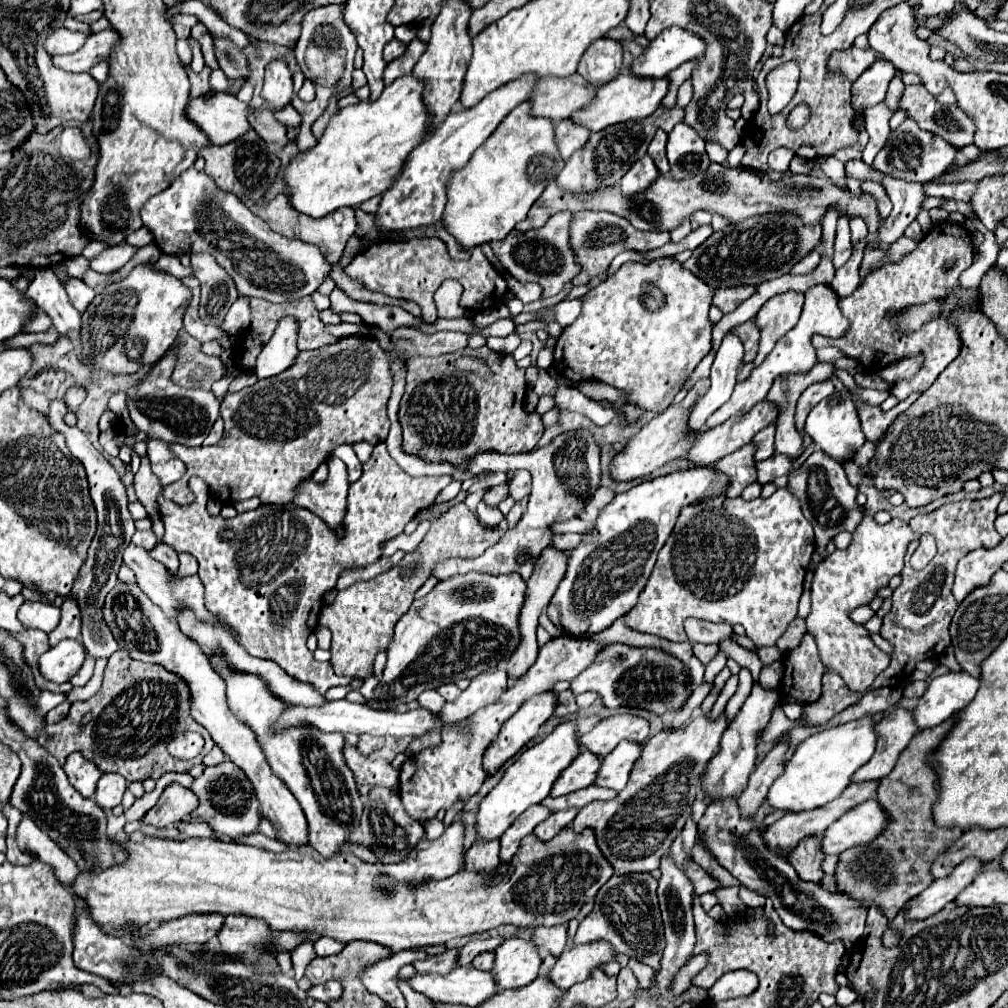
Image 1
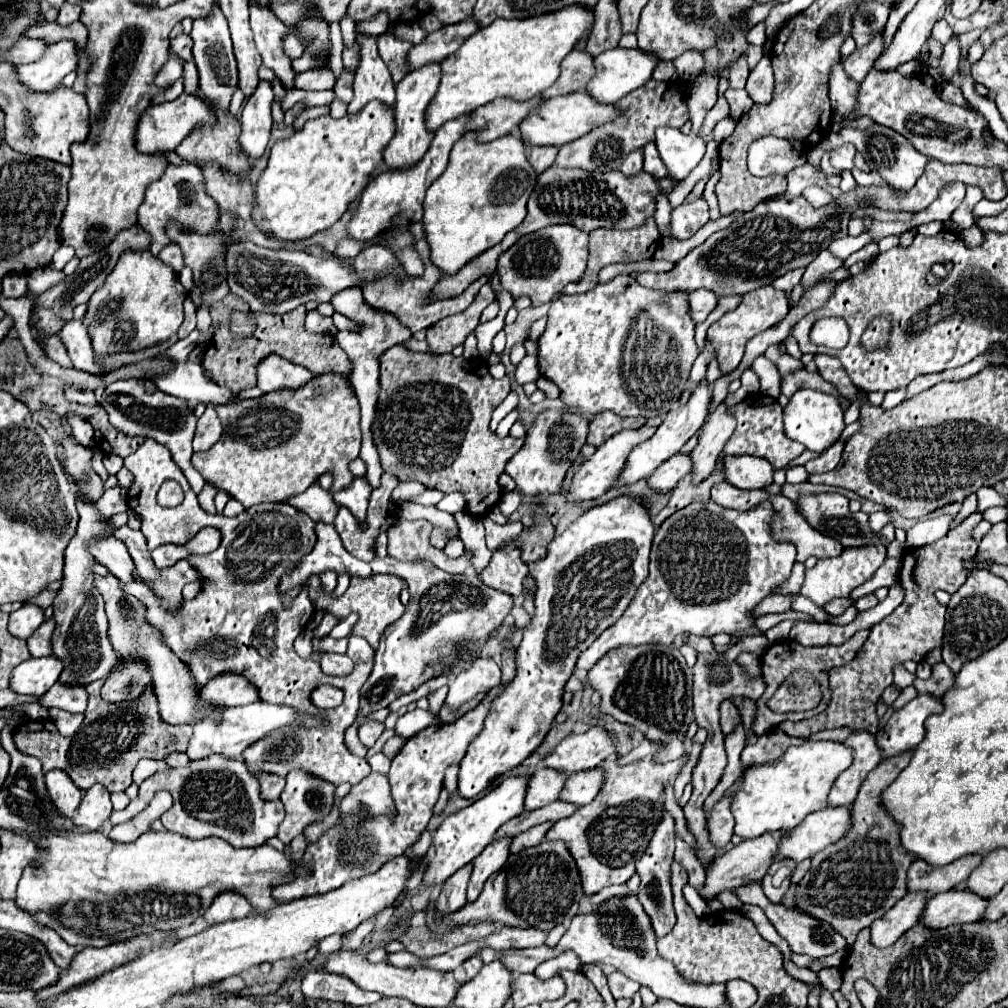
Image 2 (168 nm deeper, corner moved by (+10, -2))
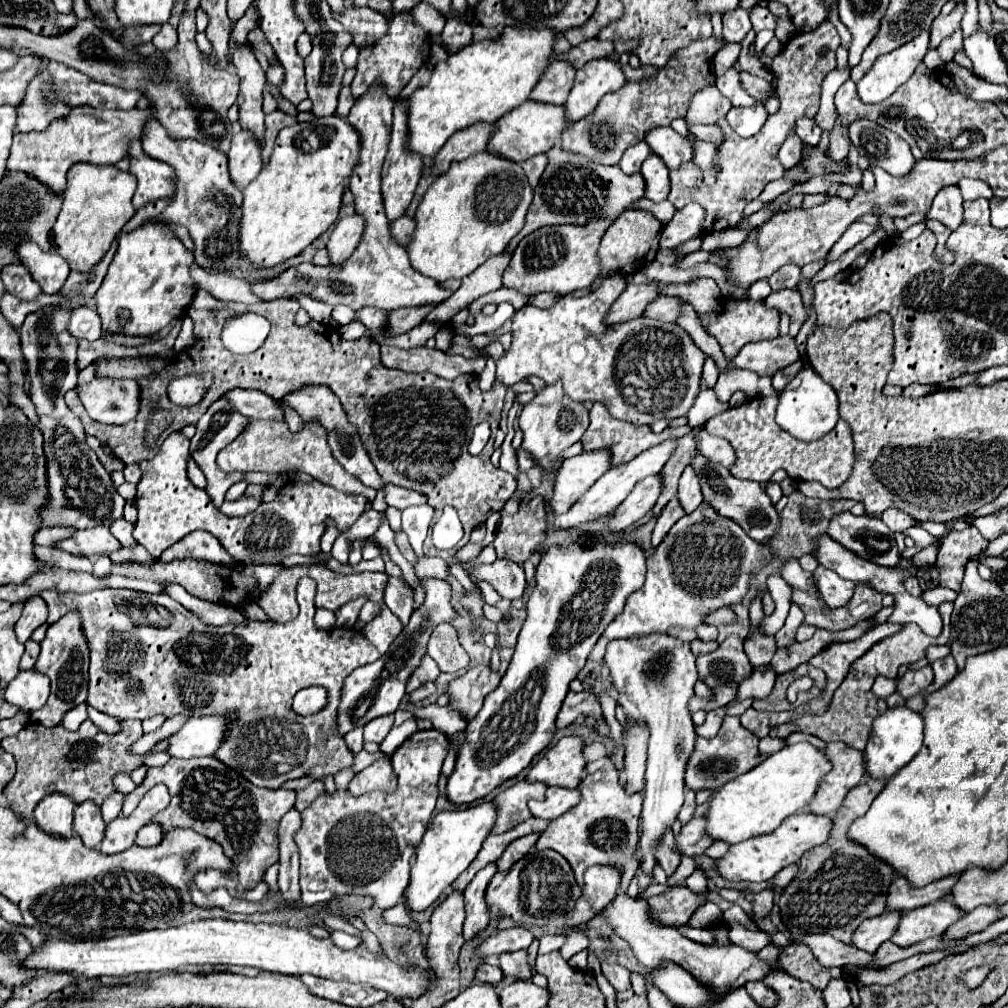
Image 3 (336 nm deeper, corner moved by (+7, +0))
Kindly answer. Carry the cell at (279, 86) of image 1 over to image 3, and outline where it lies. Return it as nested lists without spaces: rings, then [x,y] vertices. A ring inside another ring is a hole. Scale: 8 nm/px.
[[[238,132],[232,138],[230,152],[228,152],[228,172],[230,180],[236,188],[248,186],[262,170],[260,158],[260,144],[250,138],[250,132]]]

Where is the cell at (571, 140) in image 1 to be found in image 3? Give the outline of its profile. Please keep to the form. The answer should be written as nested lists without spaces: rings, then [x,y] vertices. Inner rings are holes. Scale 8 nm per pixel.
[[[540,154],[540,156],[532,156],[532,160],[526,160],[526,162],[522,164],[522,168],[524,168],[524,172],[526,172],[528,182],[530,182],[532,188],[536,188],[538,180],[540,180],[540,174],[542,174],[544,168],[546,168],[546,162],[548,162],[546,154]]]

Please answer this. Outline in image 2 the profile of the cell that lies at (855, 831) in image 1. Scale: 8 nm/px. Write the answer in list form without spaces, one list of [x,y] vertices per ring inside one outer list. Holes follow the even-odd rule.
[[[825,808],[809,814],[801,826],[795,826],[779,844],[779,856],[801,862],[845,838],[851,830],[851,808]]]

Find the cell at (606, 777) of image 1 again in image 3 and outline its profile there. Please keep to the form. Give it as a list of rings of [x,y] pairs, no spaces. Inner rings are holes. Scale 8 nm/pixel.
[[[548,788],[544,794],[544,800],[530,800],[528,808],[534,818],[554,820],[554,818],[562,816],[568,808],[572,808],[572,804],[576,804],[576,800],[580,800],[578,788],[572,792],[568,792],[566,788]]]

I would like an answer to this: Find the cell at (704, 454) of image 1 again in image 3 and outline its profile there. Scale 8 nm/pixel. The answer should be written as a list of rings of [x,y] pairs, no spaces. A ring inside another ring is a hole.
[[[648,476],[640,480],[634,490],[626,496],[626,500],[616,508],[614,516],[610,518],[608,532],[618,534],[632,526],[636,520],[646,516],[660,496],[660,476]]]

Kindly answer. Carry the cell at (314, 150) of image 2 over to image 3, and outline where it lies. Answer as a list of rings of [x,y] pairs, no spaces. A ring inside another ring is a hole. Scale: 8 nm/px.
[[[340,116],[284,128],[262,172],[242,190],[240,256],[254,268],[272,268],[300,254],[334,222],[360,154],[356,130]]]

